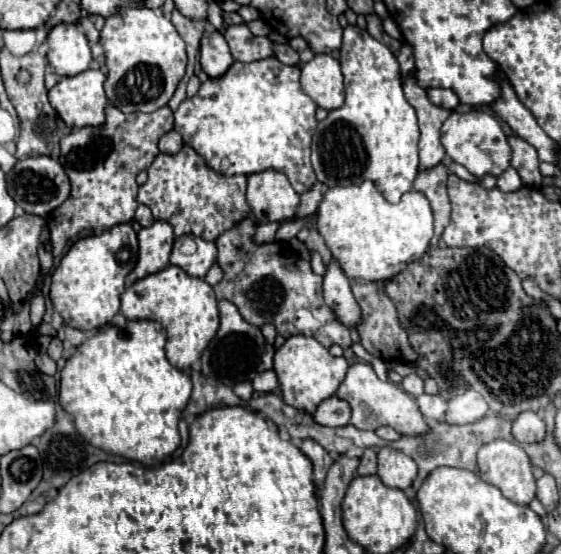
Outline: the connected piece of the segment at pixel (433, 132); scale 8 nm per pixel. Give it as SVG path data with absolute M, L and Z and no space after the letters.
M408 77L404 81L404 95L408 103L414 107L418 115L418 127L420 127L420 165L418 169L432 169L440 165L444 159L444 147L440 143L440 127L448 119L450 111L436 107L430 103L426 91L416 85L414 77Z

